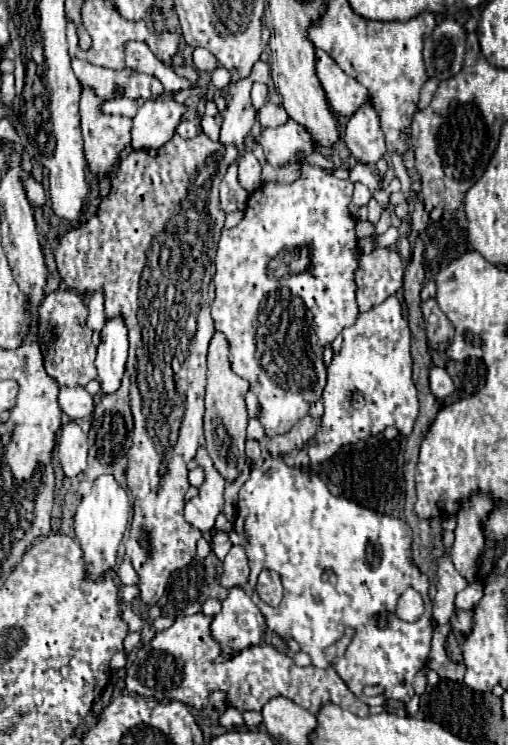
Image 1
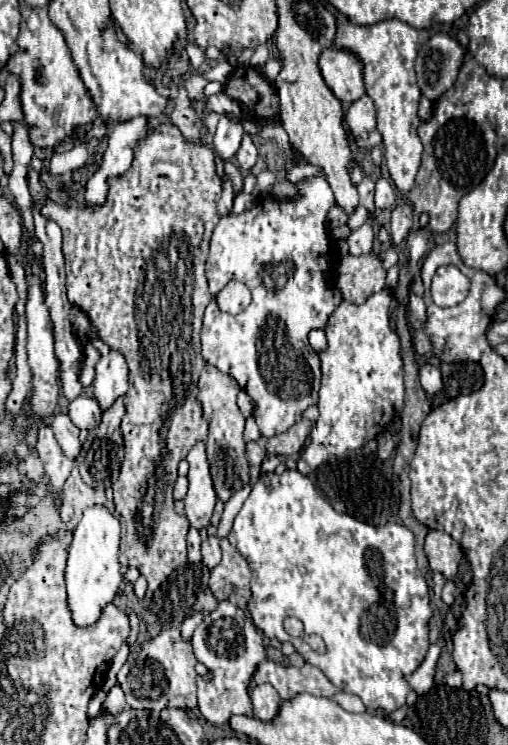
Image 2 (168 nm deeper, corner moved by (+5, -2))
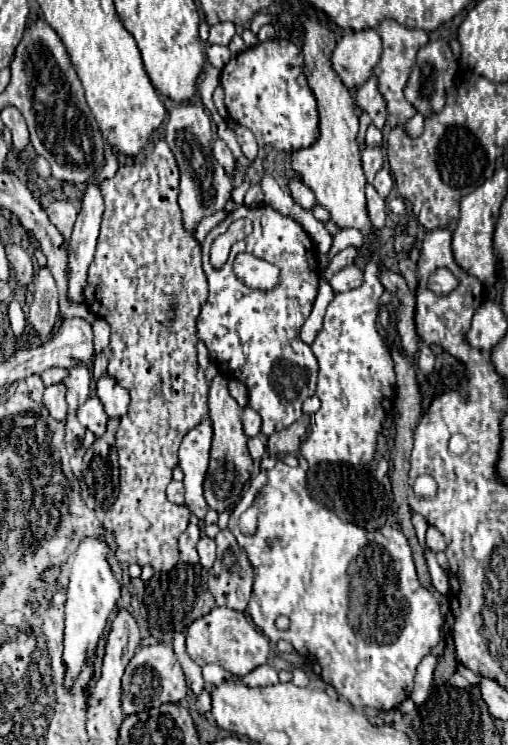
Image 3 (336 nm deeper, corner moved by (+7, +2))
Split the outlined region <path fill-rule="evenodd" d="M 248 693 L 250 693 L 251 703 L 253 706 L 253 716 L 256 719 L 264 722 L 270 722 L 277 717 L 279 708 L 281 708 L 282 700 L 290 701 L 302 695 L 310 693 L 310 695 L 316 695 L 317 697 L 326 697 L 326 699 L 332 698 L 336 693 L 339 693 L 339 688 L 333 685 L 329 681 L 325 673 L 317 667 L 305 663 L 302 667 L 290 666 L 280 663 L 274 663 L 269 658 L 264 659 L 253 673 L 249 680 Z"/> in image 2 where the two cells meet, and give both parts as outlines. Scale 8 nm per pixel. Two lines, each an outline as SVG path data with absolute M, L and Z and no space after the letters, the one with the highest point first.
M266 658L257 665L255 673L249 680L248 693L251 694L255 687L262 686L264 683L271 684L284 701L290 701L297 695L306 693L330 699L340 691L321 669L307 662L302 667L294 667L274 663Z
M264 683L255 687L250 694L253 706L253 716L264 722L270 722L277 717L282 699L271 684Z

